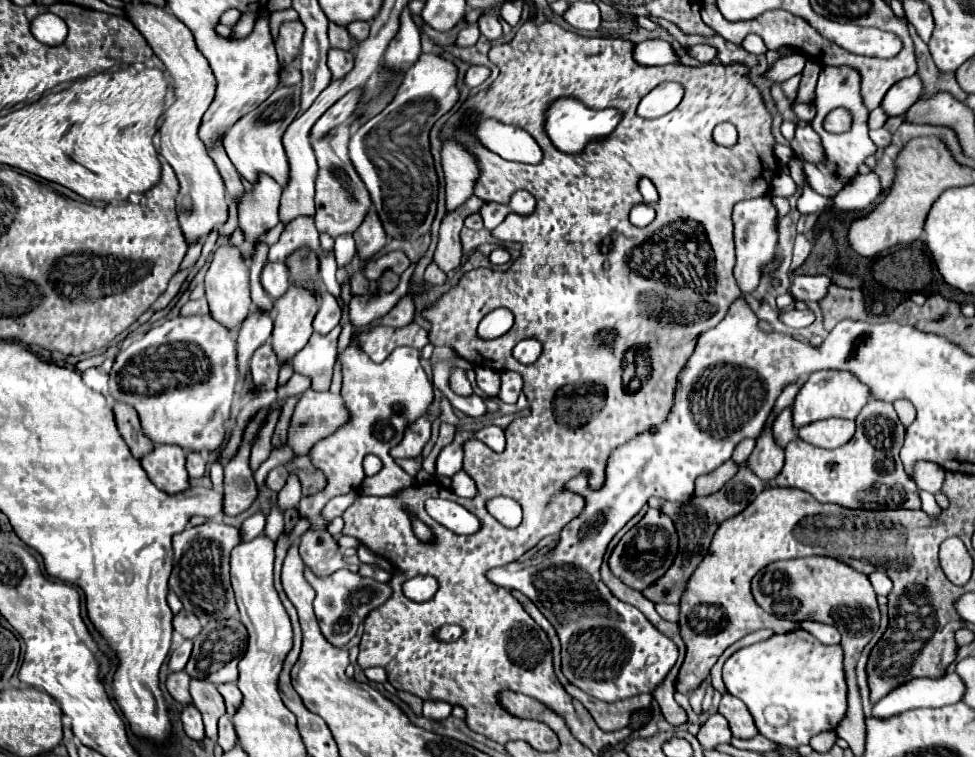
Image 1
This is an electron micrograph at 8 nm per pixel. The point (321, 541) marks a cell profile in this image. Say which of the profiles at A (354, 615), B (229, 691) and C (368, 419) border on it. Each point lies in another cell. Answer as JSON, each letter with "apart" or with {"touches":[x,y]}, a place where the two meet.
{"A":{"touches":[324,576]},"B":"apart","C":{"touches":[317,531]}}

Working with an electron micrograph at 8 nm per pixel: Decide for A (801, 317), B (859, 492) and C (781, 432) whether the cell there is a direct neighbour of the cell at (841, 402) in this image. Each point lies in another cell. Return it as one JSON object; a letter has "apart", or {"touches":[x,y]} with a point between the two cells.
{"A":"apart","B":{"touches":[862,408]},"C":{"touches":[791,420]}}

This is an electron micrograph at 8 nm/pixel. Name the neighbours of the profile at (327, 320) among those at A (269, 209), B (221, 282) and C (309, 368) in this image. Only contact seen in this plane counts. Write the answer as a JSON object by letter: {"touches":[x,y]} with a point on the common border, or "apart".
{"A":"apart","B":"apart","C":{"touches":[328,332]}}

